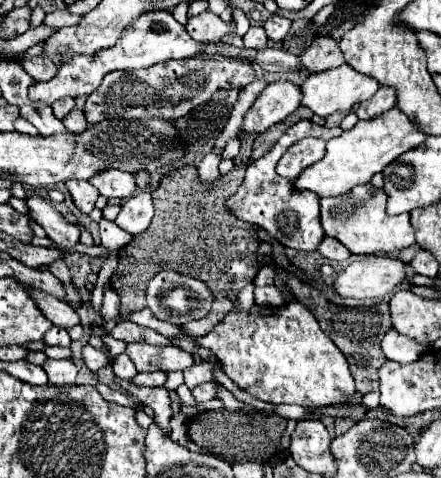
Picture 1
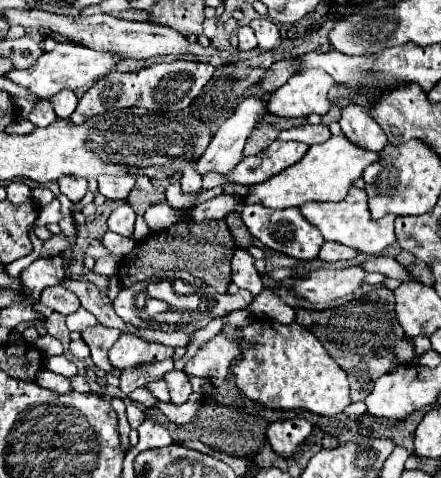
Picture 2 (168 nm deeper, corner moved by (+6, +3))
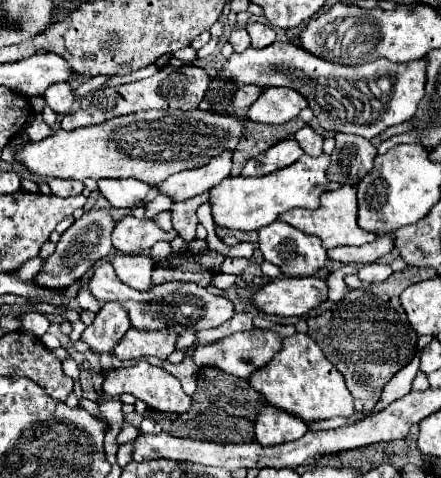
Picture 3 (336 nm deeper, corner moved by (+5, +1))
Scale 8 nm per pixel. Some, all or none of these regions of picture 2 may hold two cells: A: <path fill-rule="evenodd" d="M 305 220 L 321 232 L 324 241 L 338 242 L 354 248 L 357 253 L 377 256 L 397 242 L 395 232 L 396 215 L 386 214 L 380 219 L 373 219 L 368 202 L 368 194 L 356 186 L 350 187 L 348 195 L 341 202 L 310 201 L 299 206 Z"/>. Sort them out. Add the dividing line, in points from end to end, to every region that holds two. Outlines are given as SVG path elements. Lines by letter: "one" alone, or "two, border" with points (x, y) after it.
A: one

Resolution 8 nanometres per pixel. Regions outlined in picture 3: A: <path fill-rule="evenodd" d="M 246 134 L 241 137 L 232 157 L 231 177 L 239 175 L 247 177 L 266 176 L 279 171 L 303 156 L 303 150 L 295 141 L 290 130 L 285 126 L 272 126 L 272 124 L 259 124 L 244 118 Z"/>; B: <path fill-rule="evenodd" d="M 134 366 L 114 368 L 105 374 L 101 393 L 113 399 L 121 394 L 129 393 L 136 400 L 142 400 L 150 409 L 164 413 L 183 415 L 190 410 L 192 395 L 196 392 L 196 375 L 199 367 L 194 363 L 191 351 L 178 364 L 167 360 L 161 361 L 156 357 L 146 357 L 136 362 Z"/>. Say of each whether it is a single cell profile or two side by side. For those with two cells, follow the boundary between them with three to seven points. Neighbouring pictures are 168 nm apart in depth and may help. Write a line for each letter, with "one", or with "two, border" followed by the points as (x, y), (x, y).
A: two, border (292, 136), (274, 143), (253, 157), (242, 168), (242, 174)
B: two, border (143, 359), (166, 369), (178, 380), (182, 389), (191, 397)

